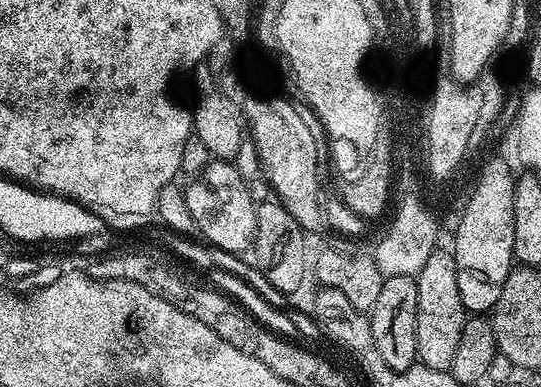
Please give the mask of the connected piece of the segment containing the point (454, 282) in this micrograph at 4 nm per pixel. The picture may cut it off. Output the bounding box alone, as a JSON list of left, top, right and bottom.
[416,249,467,371]

